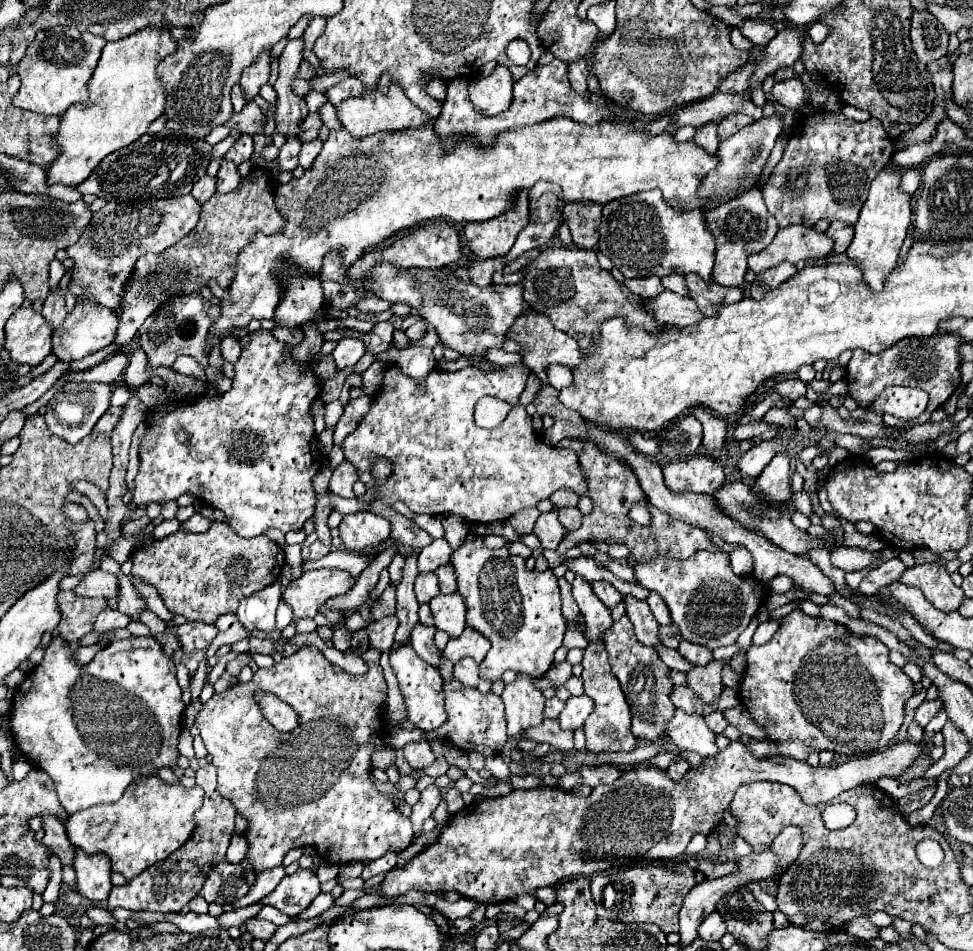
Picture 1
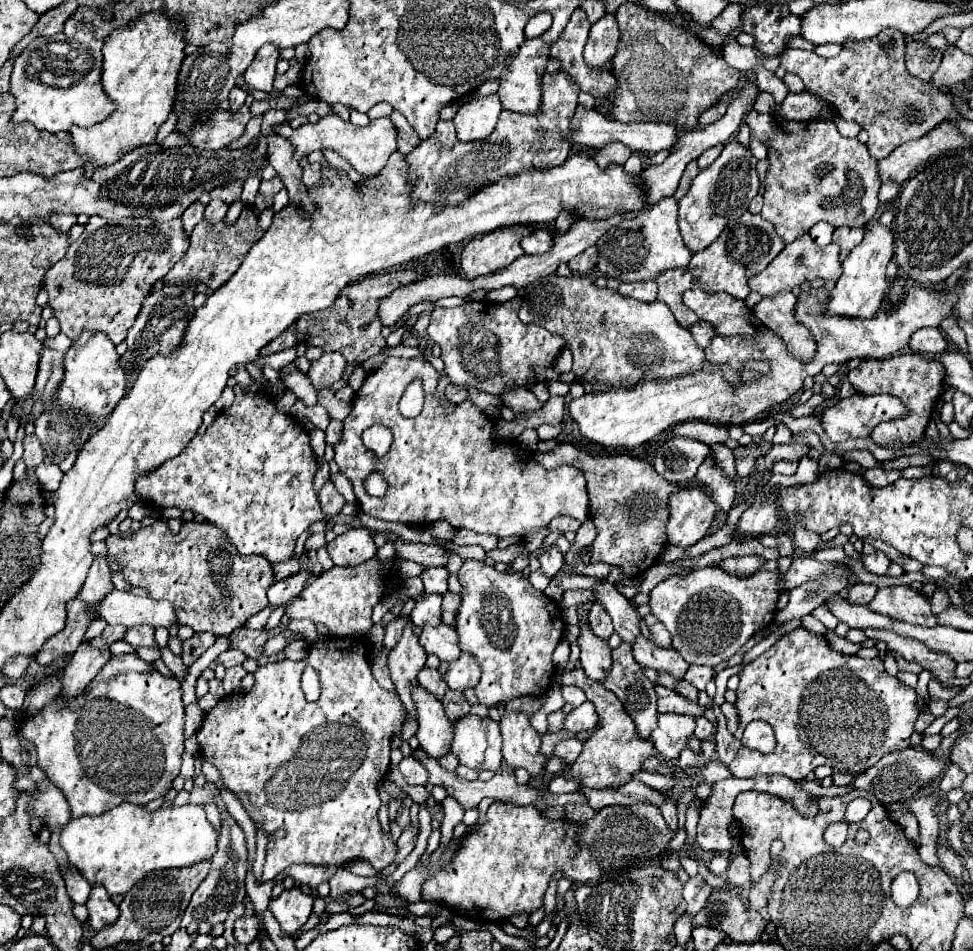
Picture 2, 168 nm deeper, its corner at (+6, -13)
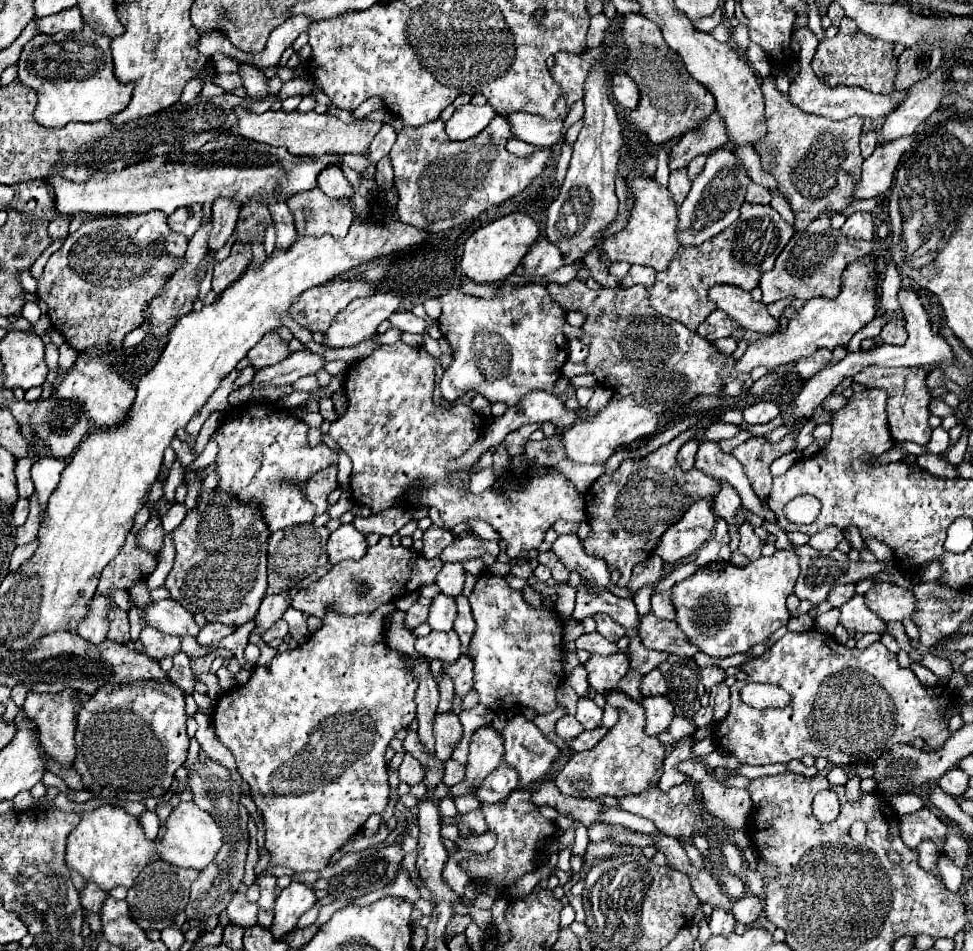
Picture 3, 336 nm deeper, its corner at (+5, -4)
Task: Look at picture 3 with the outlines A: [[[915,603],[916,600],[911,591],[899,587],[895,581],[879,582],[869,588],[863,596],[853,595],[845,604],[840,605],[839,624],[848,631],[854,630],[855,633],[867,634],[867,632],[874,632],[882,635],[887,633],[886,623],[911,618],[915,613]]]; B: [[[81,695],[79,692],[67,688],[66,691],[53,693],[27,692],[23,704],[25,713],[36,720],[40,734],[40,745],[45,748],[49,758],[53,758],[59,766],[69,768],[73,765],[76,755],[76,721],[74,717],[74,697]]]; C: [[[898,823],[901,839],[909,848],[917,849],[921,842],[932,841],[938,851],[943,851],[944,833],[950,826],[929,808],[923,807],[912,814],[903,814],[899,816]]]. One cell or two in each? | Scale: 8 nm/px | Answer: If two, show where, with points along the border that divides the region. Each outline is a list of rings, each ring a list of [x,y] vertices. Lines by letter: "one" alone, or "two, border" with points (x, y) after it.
A: two, border (862, 596), (866, 607), (885, 623)
B: one
C: one

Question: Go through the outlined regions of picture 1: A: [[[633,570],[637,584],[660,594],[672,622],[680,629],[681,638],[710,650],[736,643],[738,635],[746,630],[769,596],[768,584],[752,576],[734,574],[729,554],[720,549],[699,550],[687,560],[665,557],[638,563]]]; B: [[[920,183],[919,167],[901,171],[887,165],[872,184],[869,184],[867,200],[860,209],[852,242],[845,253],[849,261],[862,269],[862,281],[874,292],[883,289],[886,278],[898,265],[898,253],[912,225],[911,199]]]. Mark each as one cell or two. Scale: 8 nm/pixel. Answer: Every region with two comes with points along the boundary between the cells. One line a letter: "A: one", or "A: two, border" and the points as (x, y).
A: one
B: two, border (903, 171), (898, 187), (912, 197)

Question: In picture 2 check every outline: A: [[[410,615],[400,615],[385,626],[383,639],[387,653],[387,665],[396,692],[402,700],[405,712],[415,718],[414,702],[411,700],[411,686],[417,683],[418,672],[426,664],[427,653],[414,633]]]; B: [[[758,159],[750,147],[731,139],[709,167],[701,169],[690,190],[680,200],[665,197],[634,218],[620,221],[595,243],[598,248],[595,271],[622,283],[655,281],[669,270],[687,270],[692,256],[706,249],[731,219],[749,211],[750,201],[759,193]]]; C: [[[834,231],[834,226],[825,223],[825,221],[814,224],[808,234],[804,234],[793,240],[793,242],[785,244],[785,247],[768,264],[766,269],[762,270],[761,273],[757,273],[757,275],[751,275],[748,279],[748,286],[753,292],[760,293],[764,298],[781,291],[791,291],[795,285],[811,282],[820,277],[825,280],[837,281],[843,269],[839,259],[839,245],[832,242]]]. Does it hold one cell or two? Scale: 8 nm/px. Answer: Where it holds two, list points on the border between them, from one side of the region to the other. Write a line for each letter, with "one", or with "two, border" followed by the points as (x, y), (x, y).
A: two, border (399, 618), (404, 624), (401, 635), (393, 647), (388, 649)
B: two, border (679, 200), (677, 211), (678, 229), (683, 243), (693, 253)
C: two, border (806, 234), (820, 245), (831, 242)

